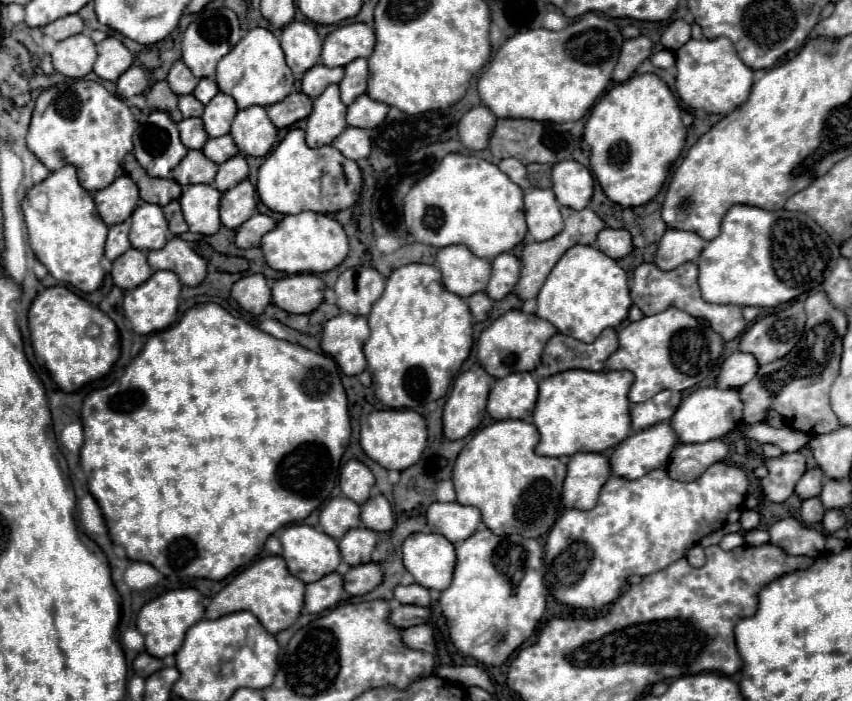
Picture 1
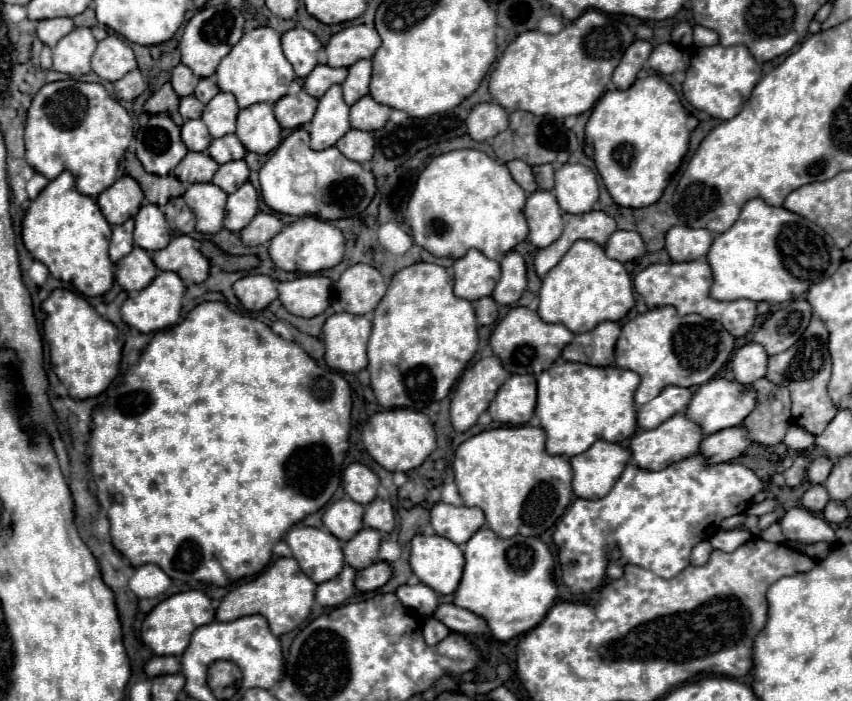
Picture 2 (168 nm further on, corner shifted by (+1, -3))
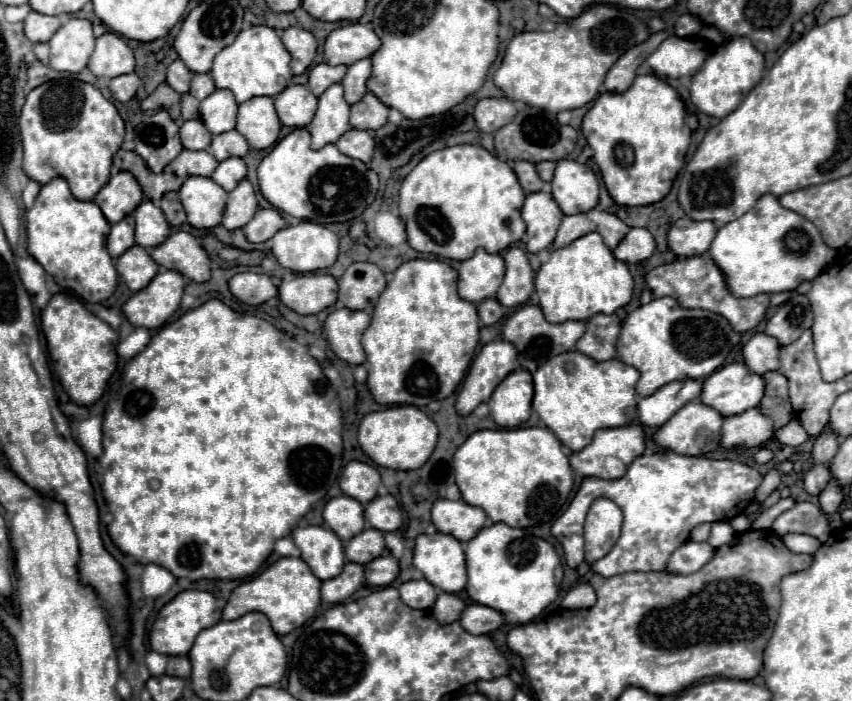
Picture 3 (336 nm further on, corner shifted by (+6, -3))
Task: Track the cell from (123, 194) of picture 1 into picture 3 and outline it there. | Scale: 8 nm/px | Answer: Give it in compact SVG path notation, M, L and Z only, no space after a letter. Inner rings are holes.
M119 172L101 188L95 196L97 206L103 210L105 218L115 224L125 216L133 214L143 200L143 190L131 172Z

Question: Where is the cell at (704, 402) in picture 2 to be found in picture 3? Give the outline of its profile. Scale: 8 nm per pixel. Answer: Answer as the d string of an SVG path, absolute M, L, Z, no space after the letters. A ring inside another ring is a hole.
M733 362L703 380L701 402L727 418L759 406L763 392L765 376L749 372L743 362Z

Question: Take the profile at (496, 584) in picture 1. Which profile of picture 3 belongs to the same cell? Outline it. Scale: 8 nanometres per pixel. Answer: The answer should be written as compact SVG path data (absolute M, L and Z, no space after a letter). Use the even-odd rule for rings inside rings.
M505 524L483 528L473 540L463 544L467 556L467 596L473 602L501 610L509 624L527 624L547 610L558 596L564 570L555 548L525 530Z

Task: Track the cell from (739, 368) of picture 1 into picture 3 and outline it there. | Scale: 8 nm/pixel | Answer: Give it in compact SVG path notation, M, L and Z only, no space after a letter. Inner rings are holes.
M757 332L745 346L743 346L743 356L745 364L749 370L757 374L765 372L777 372L781 368L779 352L781 352L781 342L765 332Z

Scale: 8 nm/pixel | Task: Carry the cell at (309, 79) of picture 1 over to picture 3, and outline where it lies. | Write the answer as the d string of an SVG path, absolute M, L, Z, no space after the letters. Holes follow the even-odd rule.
M317 64L309 72L309 88L313 90L315 96L321 96L331 84L341 82L345 76L347 68L345 66L329 66L329 64Z

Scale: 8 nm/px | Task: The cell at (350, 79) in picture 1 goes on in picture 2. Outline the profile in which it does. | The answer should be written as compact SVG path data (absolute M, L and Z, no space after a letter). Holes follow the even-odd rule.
M358 60L354 66L348 68L348 76L346 76L344 84L342 84L344 102L348 106L352 106L358 98L368 94L370 72L372 72L372 62L370 60Z

